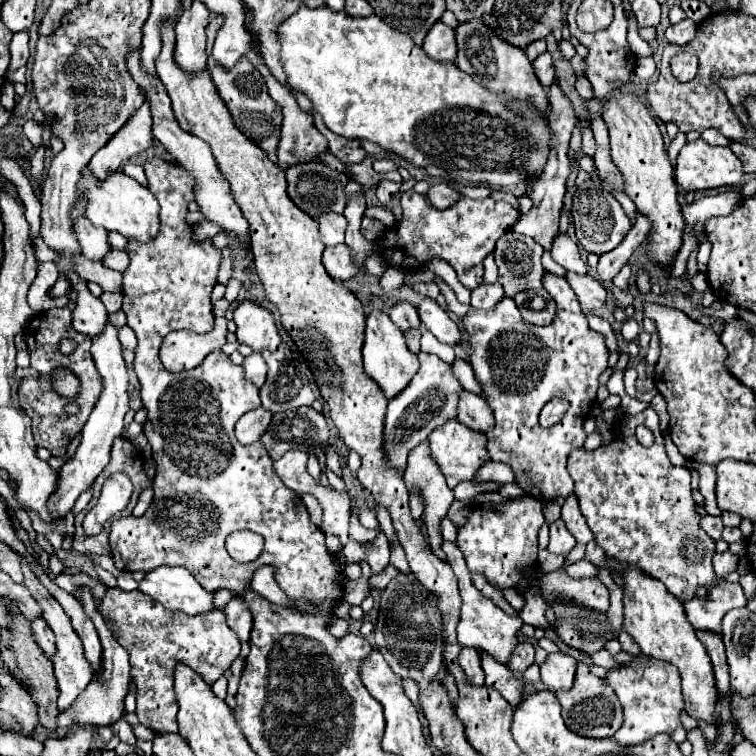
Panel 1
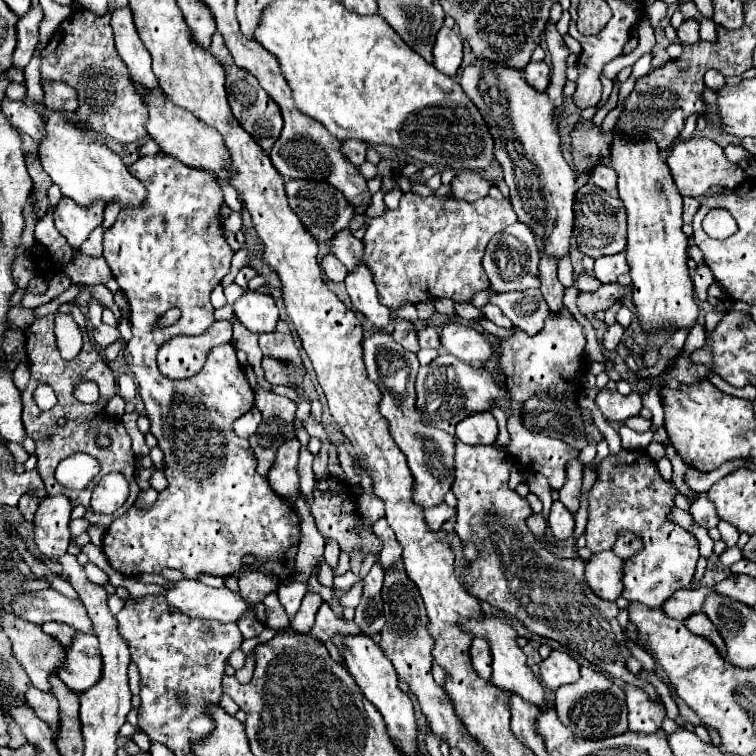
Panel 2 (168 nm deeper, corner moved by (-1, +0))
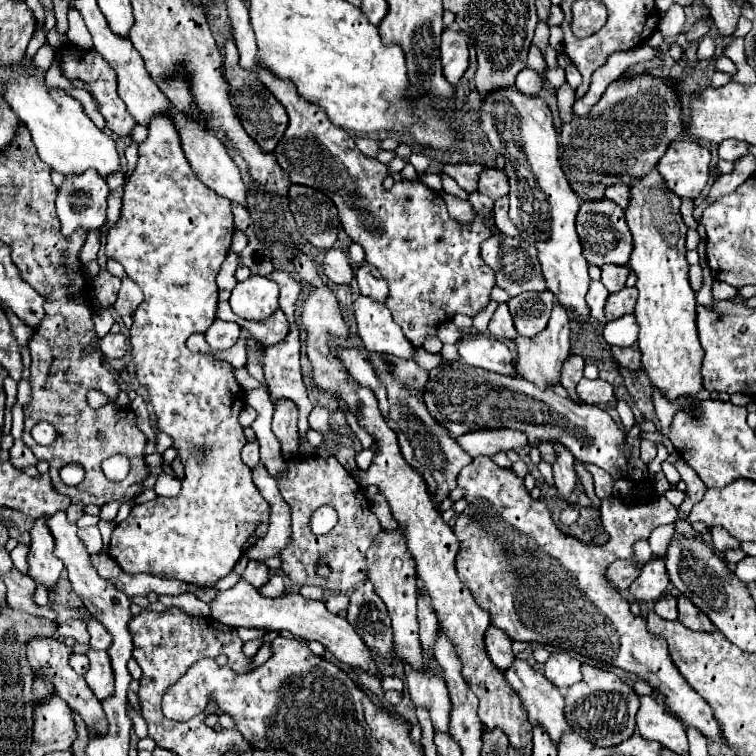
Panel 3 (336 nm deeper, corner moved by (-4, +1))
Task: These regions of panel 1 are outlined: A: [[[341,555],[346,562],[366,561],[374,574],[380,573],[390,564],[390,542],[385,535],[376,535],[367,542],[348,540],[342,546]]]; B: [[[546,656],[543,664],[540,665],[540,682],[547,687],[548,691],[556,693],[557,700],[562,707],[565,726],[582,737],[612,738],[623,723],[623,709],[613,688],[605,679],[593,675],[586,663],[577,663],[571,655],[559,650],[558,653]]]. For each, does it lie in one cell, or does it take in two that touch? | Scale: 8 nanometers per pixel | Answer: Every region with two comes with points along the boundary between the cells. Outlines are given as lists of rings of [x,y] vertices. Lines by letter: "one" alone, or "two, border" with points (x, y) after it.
A: one
B: two, border (576, 662), (572, 684), (568, 689), (560, 689), (555, 692)

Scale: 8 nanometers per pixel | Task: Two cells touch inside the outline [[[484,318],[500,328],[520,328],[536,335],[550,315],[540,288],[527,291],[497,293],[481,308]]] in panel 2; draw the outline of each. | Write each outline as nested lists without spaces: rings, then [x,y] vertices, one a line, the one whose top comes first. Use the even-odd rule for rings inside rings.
[[[540,288],[497,293],[490,302],[500,307],[512,322],[513,328],[520,328],[528,335],[539,333],[550,315]]]
[[[489,302],[487,305],[484,305],[481,310],[482,314],[484,314],[484,318],[488,318],[488,321],[493,325],[497,325],[500,328],[513,329],[510,319],[504,315],[504,312],[501,311],[500,307],[496,304]]]

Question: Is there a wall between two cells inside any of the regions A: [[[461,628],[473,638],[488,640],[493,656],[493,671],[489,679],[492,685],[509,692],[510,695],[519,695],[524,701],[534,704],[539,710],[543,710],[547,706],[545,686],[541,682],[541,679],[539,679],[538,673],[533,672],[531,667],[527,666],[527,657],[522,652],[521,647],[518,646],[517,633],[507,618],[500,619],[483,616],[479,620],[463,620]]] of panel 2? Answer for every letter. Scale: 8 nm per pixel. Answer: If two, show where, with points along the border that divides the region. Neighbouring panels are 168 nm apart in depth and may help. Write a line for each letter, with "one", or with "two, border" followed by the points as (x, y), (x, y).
A: one

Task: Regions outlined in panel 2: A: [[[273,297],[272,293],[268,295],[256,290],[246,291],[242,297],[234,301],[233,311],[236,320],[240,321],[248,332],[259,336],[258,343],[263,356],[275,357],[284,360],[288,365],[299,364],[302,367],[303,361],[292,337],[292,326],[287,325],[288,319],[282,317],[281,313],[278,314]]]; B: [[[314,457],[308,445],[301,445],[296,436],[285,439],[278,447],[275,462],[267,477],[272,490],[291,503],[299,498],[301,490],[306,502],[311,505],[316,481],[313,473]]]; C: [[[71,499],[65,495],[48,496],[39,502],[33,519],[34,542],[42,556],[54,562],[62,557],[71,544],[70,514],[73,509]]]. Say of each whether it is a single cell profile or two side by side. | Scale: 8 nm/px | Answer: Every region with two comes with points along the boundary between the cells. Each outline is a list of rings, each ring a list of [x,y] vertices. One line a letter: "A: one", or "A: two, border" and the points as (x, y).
A: two, border (281, 316), (275, 323), (273, 330), (258, 335)
B: two, border (301, 445), (298, 449), (298, 458), (295, 466), (299, 489)
C: one

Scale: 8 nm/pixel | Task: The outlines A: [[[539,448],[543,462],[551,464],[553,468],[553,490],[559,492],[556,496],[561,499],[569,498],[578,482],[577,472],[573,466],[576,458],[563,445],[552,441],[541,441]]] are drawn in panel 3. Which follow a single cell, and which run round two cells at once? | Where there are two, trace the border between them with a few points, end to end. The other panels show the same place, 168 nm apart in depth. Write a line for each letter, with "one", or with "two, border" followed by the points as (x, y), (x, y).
A: two, border (554, 443), (557, 459), (552, 466)

